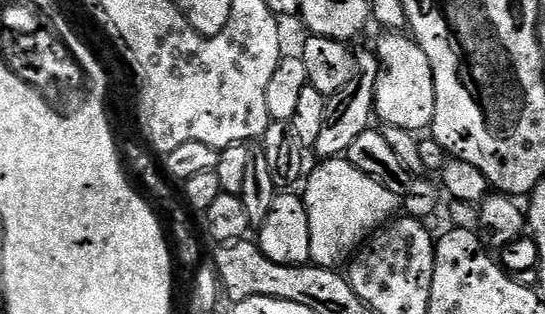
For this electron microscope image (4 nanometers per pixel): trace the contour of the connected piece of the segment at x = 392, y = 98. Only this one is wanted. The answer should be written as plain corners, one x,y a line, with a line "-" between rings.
386,33
383,36
383,39
378,43
378,47
376,46
379,68
374,89
375,116
379,120
382,118
386,127
404,129
411,133
425,132
431,121
434,120
434,114
436,113
436,85
432,77
432,65
428,65
428,56
424,54
424,49
420,49
420,45
414,42
409,34

